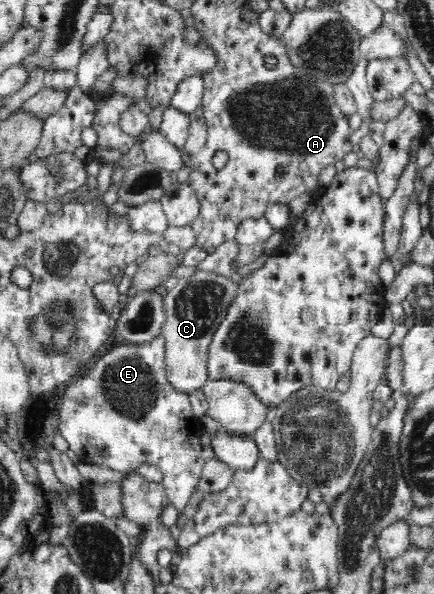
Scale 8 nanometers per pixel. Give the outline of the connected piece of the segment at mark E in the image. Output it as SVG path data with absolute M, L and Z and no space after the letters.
M162 334L150 342L125 342L101 356L91 370L84 370L81 375L71 378L60 404L58 432L81 461L97 468L127 474L136 471L141 464L158 466L163 472L162 485L168 495L168 504L182 514L201 480L204 464L198 437L201 428L199 417L192 411L189 395L170 387L165 372L165 346Z

